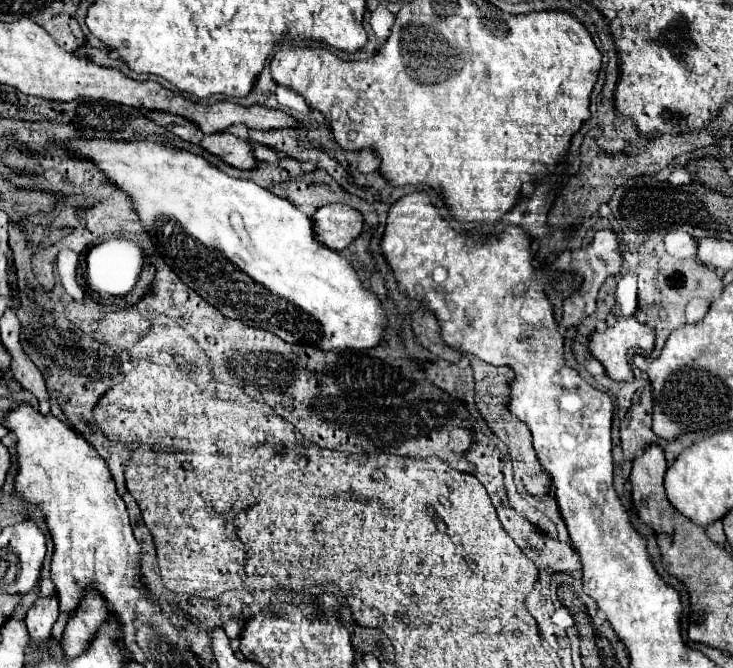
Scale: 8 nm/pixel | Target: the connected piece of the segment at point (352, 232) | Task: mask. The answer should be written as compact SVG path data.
M342 203L320 207L312 215L312 221L316 225L318 241L334 251L346 249L362 233L364 227L362 213Z

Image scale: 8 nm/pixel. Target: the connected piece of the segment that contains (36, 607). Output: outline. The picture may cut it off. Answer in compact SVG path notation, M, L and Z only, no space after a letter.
M56 595L50 597L38 597L36 603L26 613L26 627L30 631L32 643L40 643L42 639L50 637L52 625L58 619L58 599Z

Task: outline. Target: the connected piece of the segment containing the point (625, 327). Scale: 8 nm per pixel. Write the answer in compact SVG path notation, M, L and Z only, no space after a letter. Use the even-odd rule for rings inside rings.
M640 313L616 317L616 323L606 327L604 333L594 333L590 337L590 351L612 379L632 381L634 375L628 363L628 349L638 347L648 355L654 347L654 337L654 329L640 319Z

